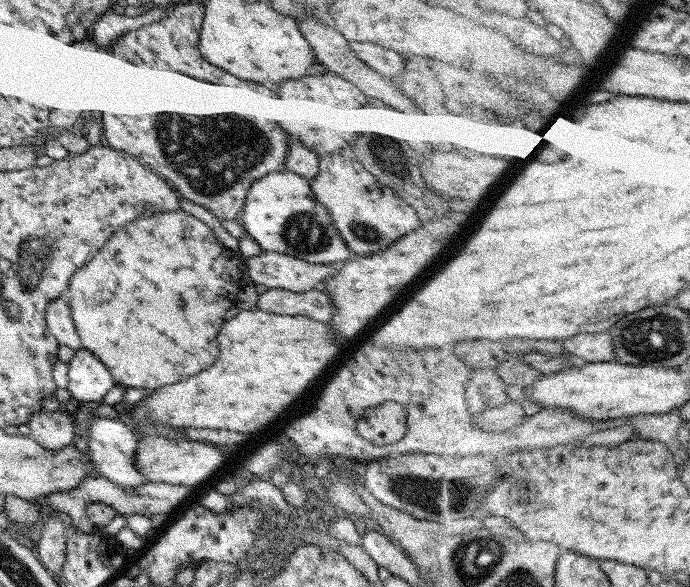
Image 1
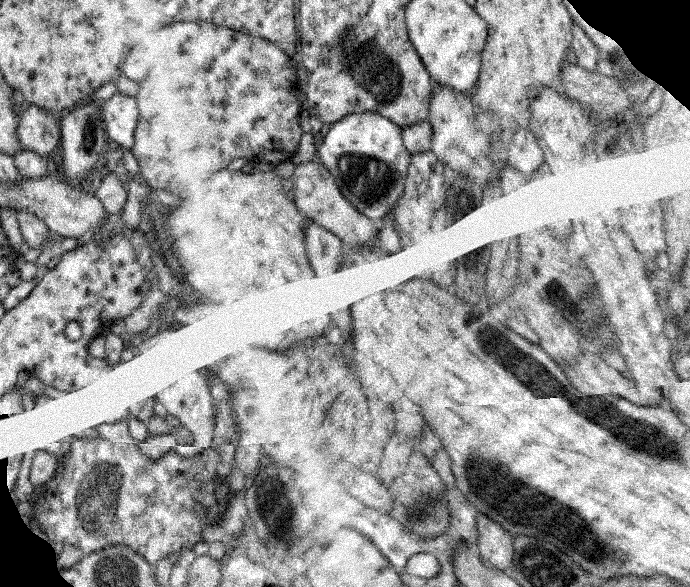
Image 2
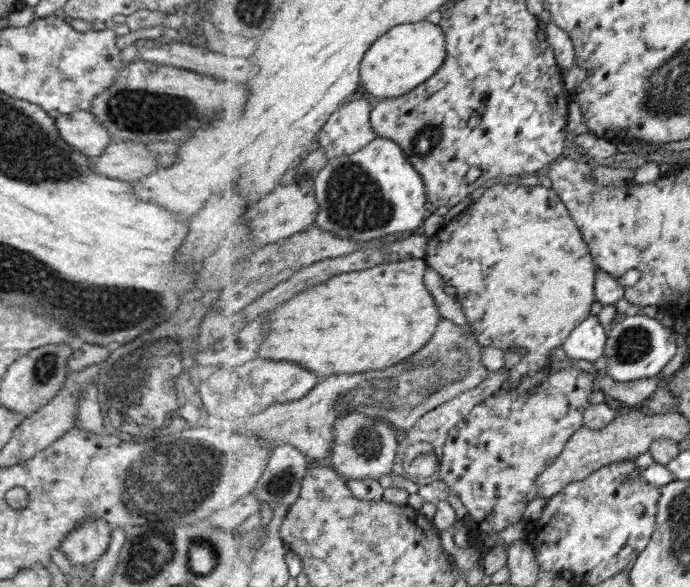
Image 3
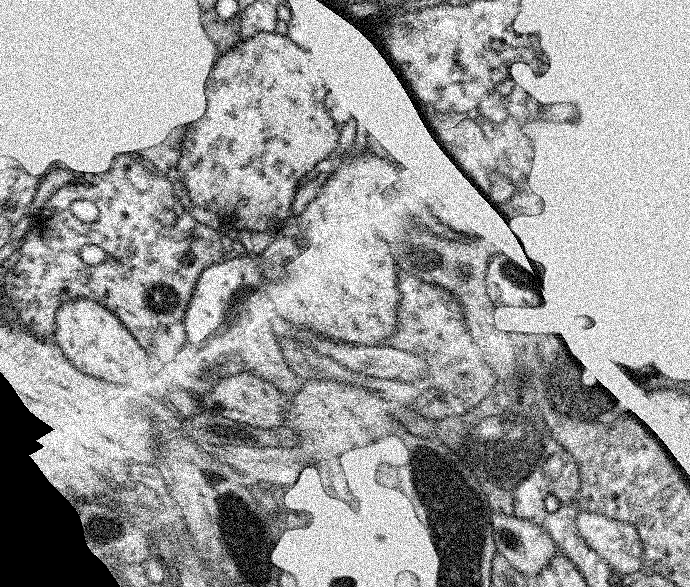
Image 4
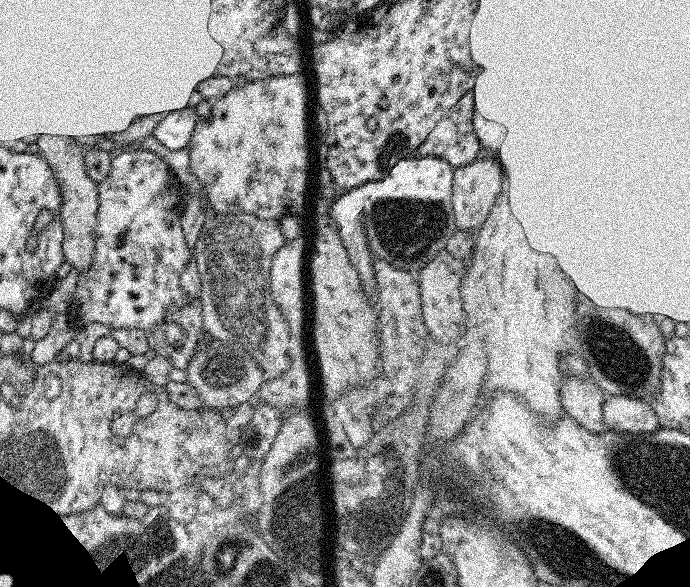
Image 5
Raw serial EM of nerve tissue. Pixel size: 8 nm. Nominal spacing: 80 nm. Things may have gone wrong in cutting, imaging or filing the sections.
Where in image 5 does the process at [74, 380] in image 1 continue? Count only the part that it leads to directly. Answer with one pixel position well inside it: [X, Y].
[174, 130]

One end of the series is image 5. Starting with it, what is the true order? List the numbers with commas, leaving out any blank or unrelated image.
5, 3, 4, 2, 1

